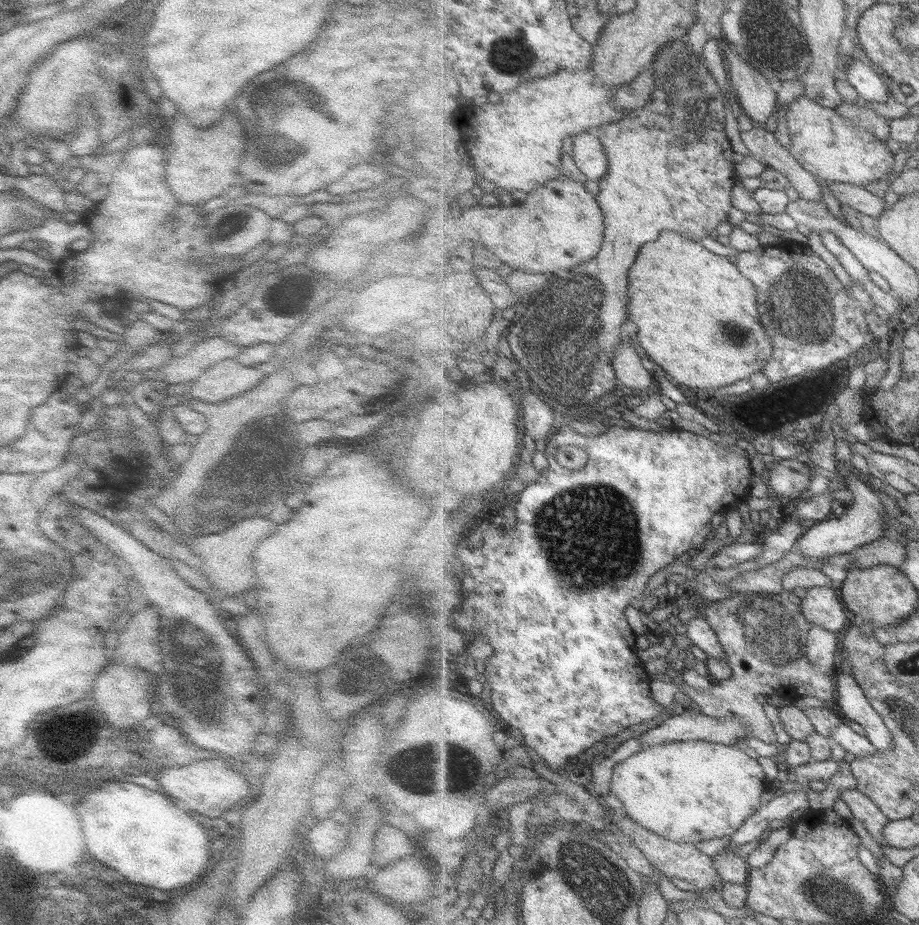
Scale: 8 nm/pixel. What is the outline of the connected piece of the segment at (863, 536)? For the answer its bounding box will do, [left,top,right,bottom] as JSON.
[797,474,887,559]

